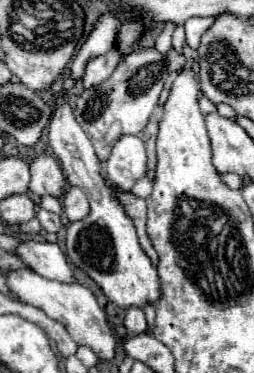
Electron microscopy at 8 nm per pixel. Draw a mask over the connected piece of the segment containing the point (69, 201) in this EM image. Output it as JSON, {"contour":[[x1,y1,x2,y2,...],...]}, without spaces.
{"contour":[[70,187,64,193,62,205,64,205,66,217,70,221,80,221,88,215,88,199,86,199,86,193,80,187]]}

